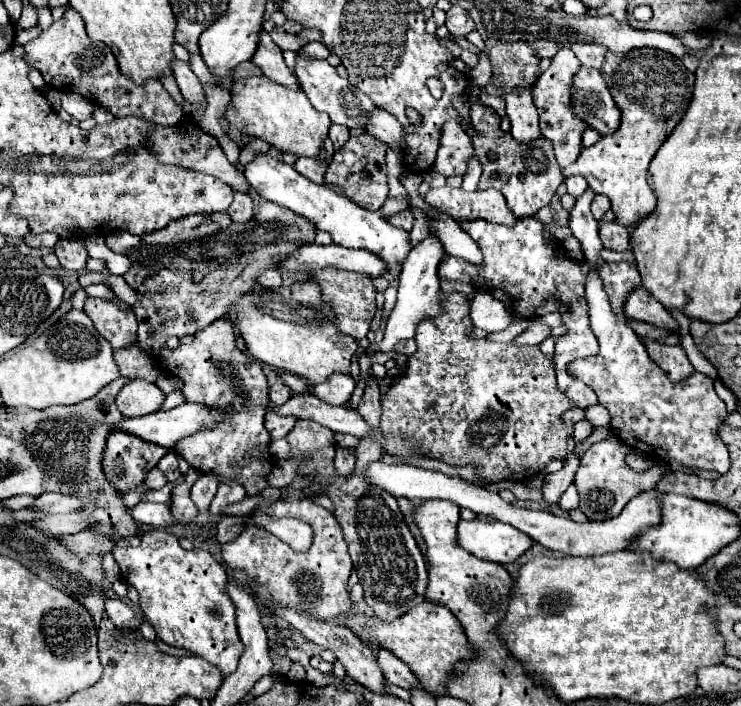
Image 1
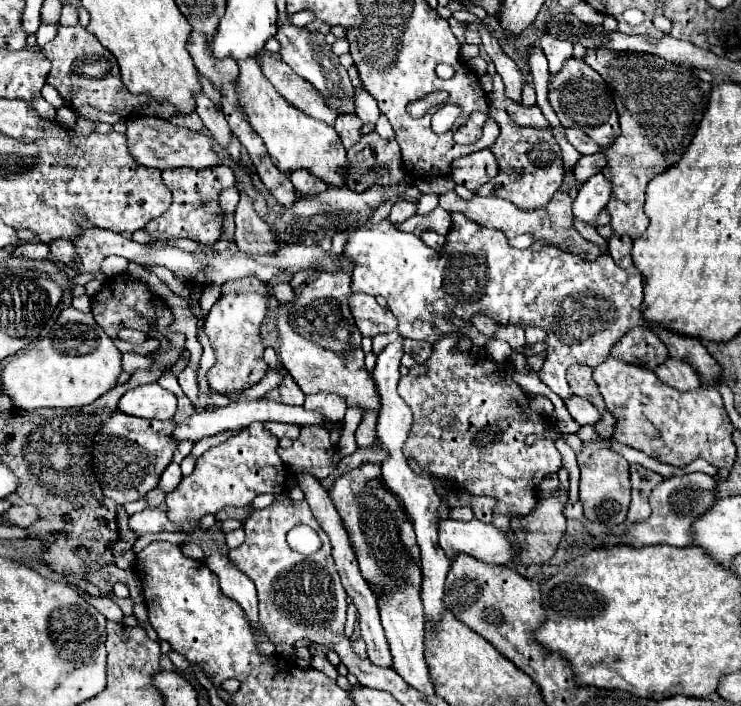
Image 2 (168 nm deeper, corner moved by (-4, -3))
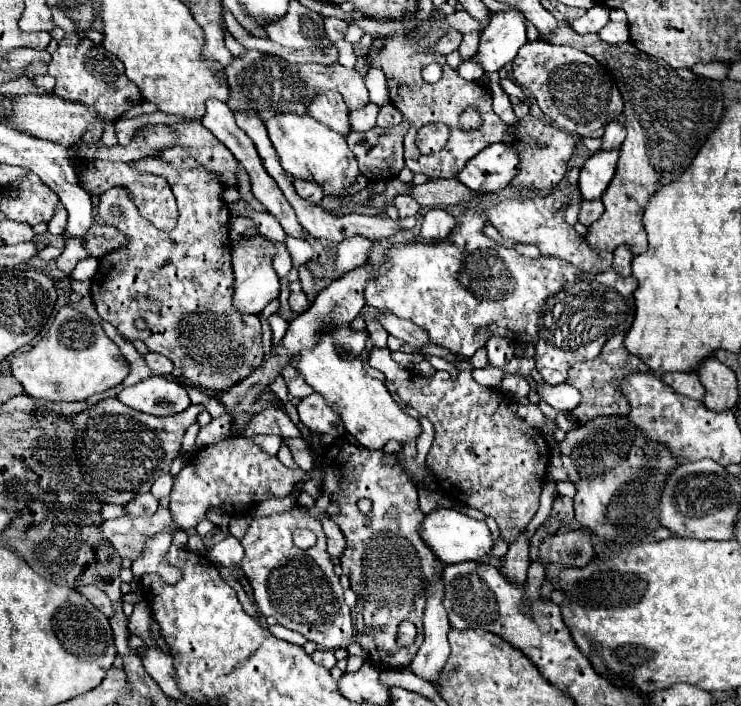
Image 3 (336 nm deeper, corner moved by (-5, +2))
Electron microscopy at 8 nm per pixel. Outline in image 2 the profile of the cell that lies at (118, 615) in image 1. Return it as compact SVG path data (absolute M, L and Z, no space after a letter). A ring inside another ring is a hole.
M84 595L84 599L86 601L90 601L90 605L94 607L94 609L98 609L106 619L110 619L110 621L116 621L116 623L120 623L122 619L124 619L124 613L120 611L120 607L112 601L112 599L108 599L108 597L92 597L92 595Z

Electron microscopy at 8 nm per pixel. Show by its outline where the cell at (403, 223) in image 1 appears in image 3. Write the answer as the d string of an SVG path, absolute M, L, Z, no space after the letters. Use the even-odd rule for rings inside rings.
M401 194L401 196L395 198L395 208L399 210L399 218L405 218L405 216L413 216L413 214L417 214L421 206L419 206L411 196Z

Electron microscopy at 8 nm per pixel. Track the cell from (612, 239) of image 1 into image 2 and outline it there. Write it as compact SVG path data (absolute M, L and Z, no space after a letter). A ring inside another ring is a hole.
M612 235L608 239L608 253L616 261L616 265L622 269L628 269L632 265L630 249L632 249L632 239L626 235Z

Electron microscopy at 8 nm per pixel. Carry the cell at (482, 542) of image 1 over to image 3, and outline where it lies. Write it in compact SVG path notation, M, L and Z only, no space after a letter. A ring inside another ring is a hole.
M437 508L429 512L421 526L421 536L429 544L429 548L435 552L439 560L445 560L445 564L459 564L467 560L481 560L491 554L493 550L493 536L485 522L473 520L463 512L457 512L453 508Z

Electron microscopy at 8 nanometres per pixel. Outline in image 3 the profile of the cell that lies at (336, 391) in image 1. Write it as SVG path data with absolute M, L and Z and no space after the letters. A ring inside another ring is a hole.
M317 392L303 398L297 404L297 412L299 412L301 422L313 432L319 432L319 434L327 432L327 434L333 434L335 438L343 436L343 432L345 432L337 410L331 404L327 404L325 396L321 396Z

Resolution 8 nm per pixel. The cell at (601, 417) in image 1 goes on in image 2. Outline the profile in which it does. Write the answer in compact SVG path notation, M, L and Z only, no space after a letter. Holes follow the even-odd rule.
M570 395L568 399L564 399L564 405L572 415L572 419L580 425L592 425L592 421L598 421L596 407L590 401L580 399L578 395Z

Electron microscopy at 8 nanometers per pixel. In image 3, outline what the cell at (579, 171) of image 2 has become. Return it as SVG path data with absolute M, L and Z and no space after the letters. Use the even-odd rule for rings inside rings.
M623 116L617 118L615 122L611 122L607 128L605 128L605 134L603 134L603 142L601 142L601 148L599 152L603 150L617 150L623 140L625 140L625 128L623 128Z

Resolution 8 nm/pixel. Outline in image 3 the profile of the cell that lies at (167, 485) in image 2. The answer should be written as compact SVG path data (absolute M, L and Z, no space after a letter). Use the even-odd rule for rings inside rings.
M163 474L163 476L159 476L159 478L155 480L155 484L151 486L151 494L153 494L157 500L169 496L169 494L171 494L171 488L173 488L173 480L175 480L173 474Z

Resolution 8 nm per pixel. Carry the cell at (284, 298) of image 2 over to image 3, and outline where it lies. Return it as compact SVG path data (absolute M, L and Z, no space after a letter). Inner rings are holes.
M291 292L289 294L289 306L295 310L295 312L305 312L309 308L309 302L307 302L307 296L305 292Z

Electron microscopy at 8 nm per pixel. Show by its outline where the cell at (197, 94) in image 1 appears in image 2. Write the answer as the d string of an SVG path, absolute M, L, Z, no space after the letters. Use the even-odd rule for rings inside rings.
M196 93L194 99L196 99L196 113L200 115L206 129L212 133L214 141L222 147L228 147L228 143L232 139L232 131L224 119L222 111L204 93Z

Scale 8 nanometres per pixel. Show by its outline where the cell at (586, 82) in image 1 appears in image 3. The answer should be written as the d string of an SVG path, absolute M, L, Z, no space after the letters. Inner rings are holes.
M543 40L527 42L513 60L513 76L517 84L535 96L543 114L567 132L601 138L605 126L623 114L623 100L609 70L575 48L555 46Z

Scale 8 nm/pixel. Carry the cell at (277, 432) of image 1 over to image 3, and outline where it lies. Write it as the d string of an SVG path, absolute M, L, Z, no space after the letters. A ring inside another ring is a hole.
M277 406L263 408L253 416L249 422L245 436L255 436L255 434L275 434L279 438L297 438L301 436L299 428L293 424L293 420Z

